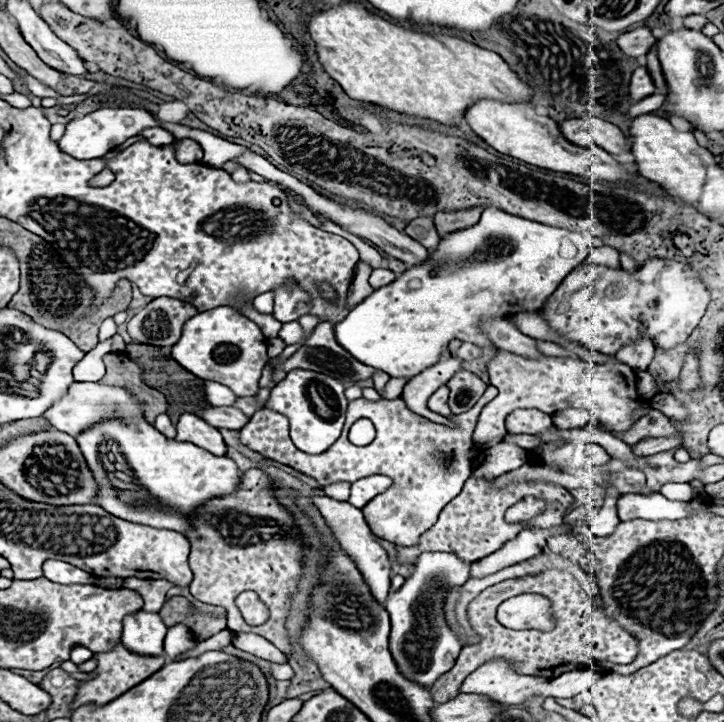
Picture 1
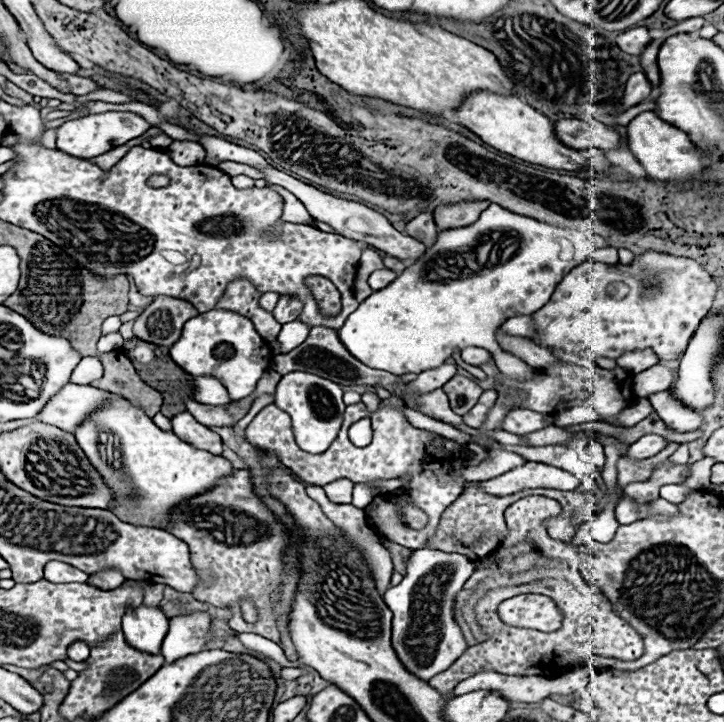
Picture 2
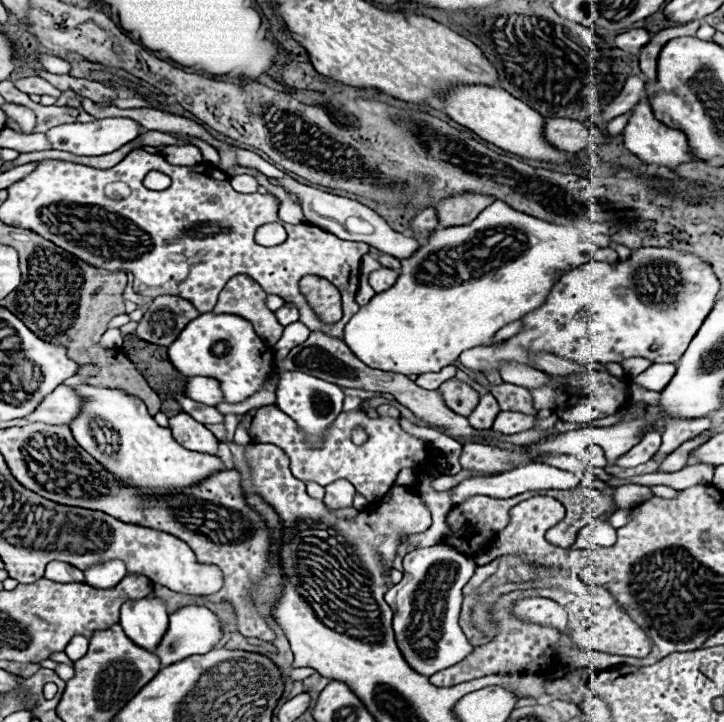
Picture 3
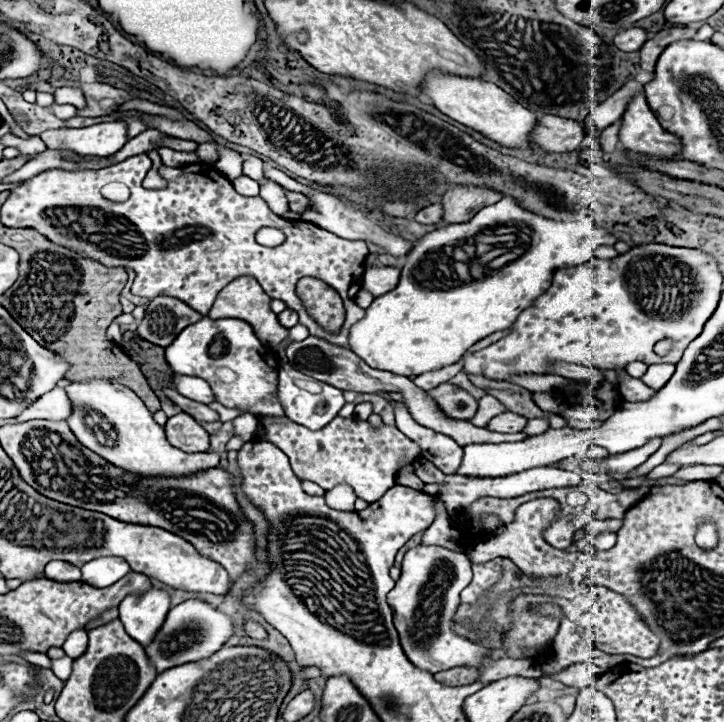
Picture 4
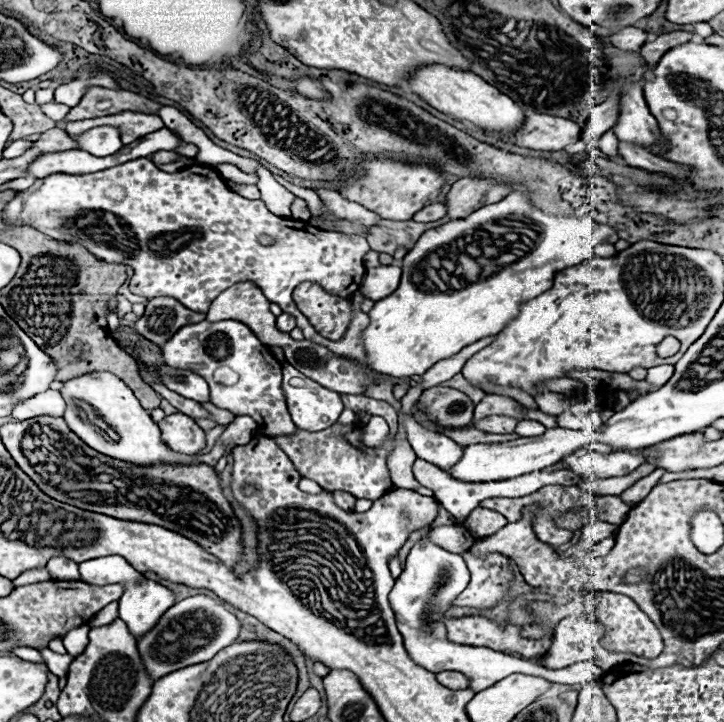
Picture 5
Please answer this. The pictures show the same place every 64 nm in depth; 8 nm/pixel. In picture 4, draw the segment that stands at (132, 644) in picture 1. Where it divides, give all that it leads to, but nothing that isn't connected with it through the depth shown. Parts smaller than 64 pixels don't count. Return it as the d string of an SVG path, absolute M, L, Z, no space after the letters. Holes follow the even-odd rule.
M152 588L152 592L146 592L142 596L126 596L122 600L122 608L120 608L120 620L124 624L124 630L142 646L148 646L154 640L154 634L158 632L158 628L162 628L164 620L166 620L166 612L170 610L170 598L166 592Z

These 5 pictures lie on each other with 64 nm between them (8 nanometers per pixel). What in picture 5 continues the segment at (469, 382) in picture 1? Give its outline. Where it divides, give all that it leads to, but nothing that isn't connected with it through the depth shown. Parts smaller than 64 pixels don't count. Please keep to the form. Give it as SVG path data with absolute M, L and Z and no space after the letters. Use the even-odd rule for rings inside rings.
M428 388L420 396L420 404L430 420L436 424L446 424L446 428L458 428L458 424L472 422L474 404L464 392L456 388Z

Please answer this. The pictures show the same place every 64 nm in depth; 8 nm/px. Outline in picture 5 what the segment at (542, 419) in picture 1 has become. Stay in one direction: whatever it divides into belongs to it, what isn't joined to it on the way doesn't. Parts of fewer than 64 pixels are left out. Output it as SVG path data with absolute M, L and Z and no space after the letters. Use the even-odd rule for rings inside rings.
M488 416L474 426L482 428L484 432L490 432L490 434L510 434L510 432L514 432L518 422L520 420L516 420L512 416Z

